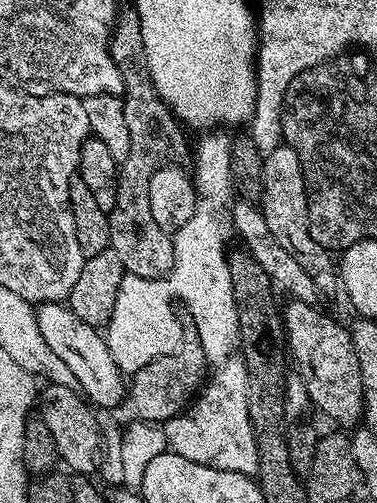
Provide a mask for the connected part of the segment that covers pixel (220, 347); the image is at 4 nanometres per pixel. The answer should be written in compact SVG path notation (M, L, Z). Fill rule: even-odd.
M206 132L201 135L198 147L193 147L194 190L198 193L196 212L192 212L192 220L184 224L184 228L174 231L174 266L164 278L148 280L127 276L120 284L120 292L116 296L116 308L104 330L108 348L112 352L112 360L116 360L118 369L133 372L144 368L152 360L165 354L173 354L176 344L183 341L182 326L178 323L178 314L174 311L174 302L183 302L190 318L194 321L197 341L201 342L202 350L211 363L221 364L235 353L238 335L237 304L233 296L232 277L229 271L228 247L226 241L232 238L232 206L236 191L232 180L232 160L230 159L231 135L226 132Z

